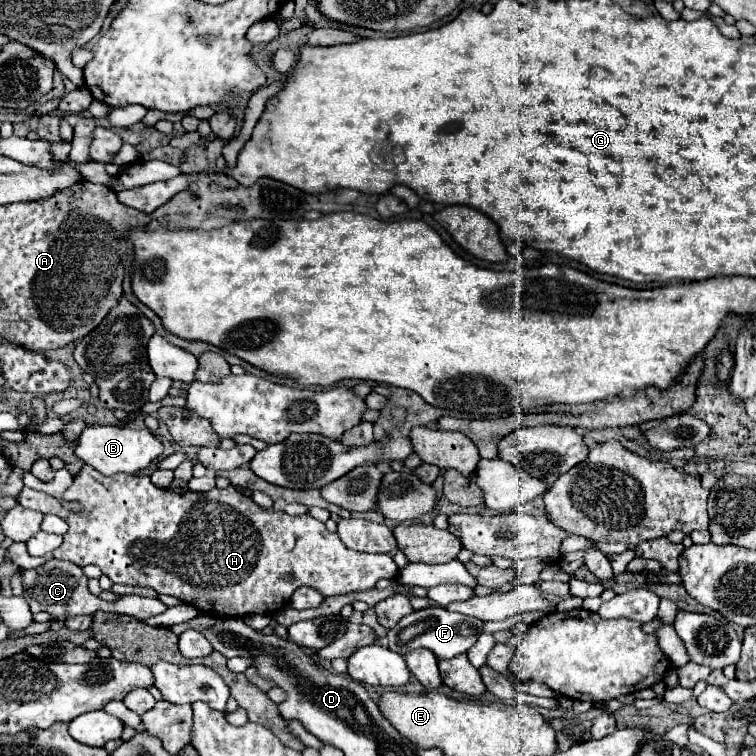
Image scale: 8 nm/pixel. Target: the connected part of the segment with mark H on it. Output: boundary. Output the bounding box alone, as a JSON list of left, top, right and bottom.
[17,464,399,618]

